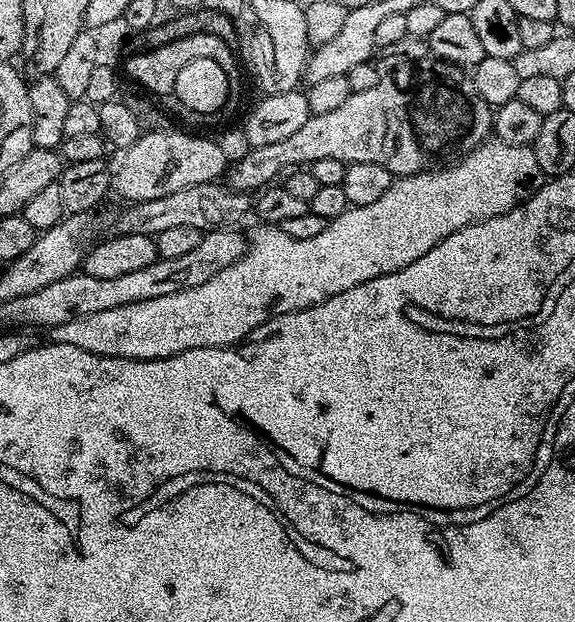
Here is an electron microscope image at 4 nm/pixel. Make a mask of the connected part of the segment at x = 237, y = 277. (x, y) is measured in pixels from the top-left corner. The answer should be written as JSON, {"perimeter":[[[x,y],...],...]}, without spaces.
{"perimeter":[[[486,141],[452,165],[394,178],[391,189],[387,189],[379,201],[350,207],[339,217],[328,220],[323,233],[316,237],[299,241],[299,237],[287,237],[280,226],[258,226],[258,231],[248,236],[245,255],[239,257],[235,265],[227,265],[223,273],[215,273],[211,281],[183,293],[171,293],[171,297],[135,301],[133,305],[119,305],[119,309],[103,309],[103,313],[63,321],[63,325],[52,327],[51,339],[111,359],[166,359],[200,347],[232,347],[274,315],[314,307],[324,299],[335,297],[335,293],[347,293],[347,289],[355,289],[355,285],[363,285],[363,281],[390,275],[411,265],[411,261],[419,261],[419,257],[431,253],[431,249],[435,249],[439,241],[451,237],[451,233],[521,206],[546,179],[539,169],[539,161],[535,161],[532,147]]]}

